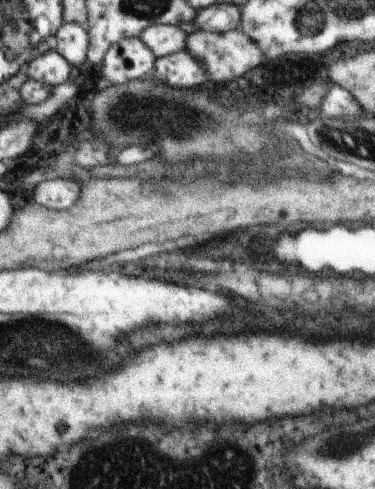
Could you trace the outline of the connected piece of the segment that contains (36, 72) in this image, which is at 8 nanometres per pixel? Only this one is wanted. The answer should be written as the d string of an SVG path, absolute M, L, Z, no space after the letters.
M46 51L26 65L28 78L42 84L56 85L68 81L72 65L56 51Z

